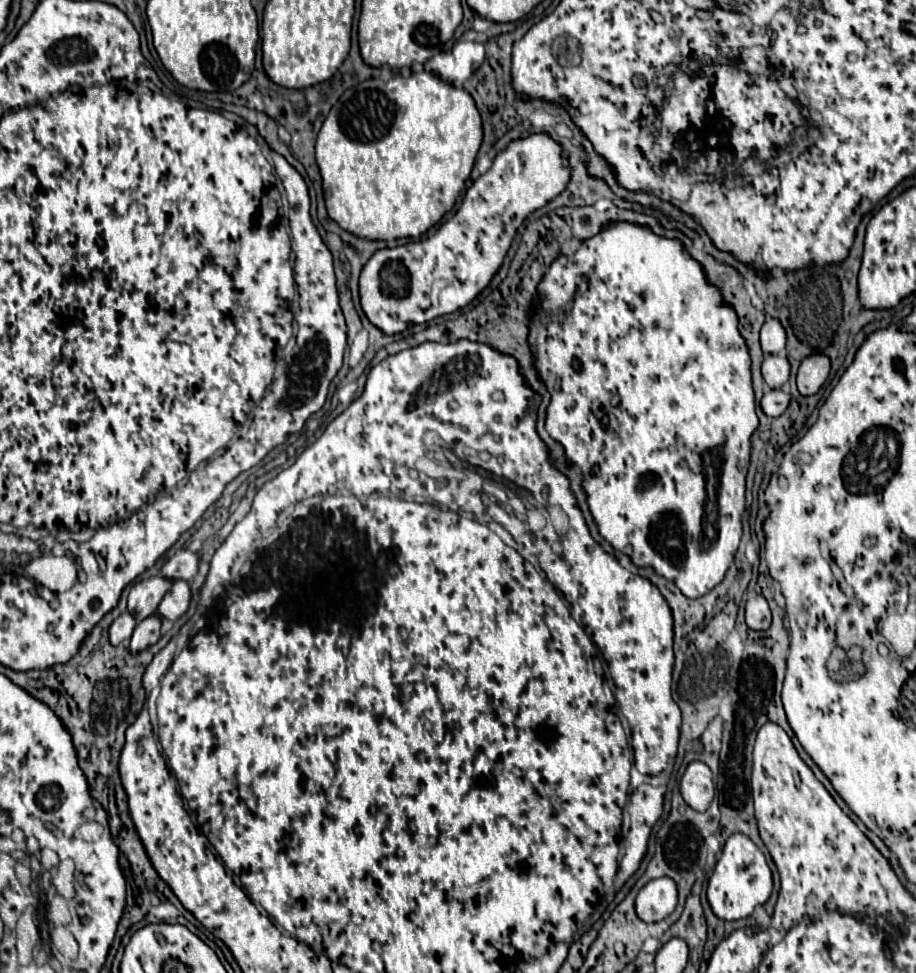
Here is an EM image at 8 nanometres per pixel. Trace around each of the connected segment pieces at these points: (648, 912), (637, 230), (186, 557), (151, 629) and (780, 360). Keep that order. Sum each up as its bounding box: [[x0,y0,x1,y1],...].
[[636,877,676,923],[528,223,758,597],[160,549,198,581],[128,615,160,655],[762,355,790,389]]

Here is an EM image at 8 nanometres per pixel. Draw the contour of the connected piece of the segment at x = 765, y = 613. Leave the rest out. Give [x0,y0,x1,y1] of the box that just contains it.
[746,595,770,631]

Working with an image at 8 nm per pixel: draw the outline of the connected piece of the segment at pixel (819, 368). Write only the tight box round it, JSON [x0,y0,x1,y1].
[796,357,830,395]

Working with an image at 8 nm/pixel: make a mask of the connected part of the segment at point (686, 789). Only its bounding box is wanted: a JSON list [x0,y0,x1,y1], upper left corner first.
[680,761,714,811]

